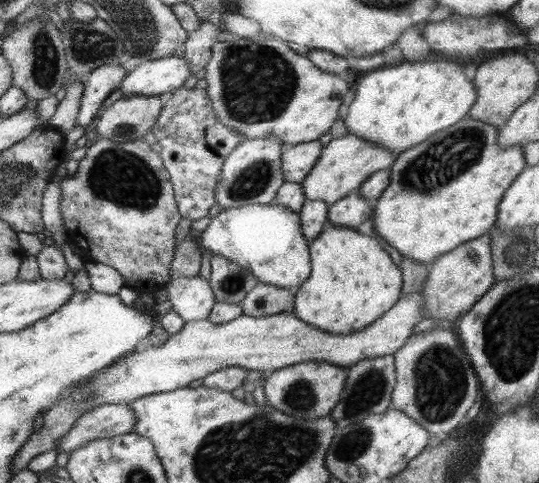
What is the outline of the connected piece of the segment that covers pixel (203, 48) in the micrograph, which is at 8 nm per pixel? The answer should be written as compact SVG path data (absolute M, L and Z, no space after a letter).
M202 21L195 32L189 32L185 41L183 56L189 63L193 74L201 75L203 68L211 60L213 44L217 43L215 35L223 31L218 21Z

